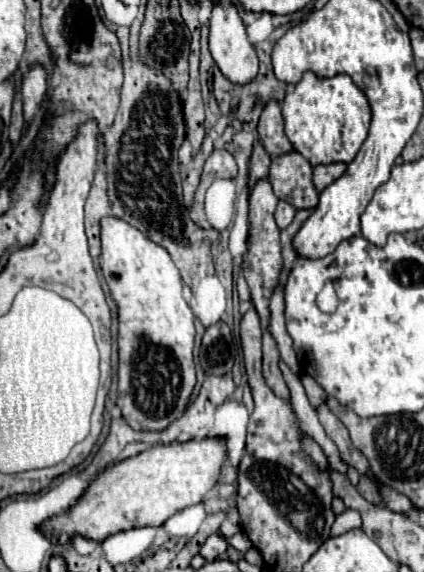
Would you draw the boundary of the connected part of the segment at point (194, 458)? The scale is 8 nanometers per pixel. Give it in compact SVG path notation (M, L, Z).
M203 438L183 444L153 446L137 456L105 468L83 492L75 506L67 512L47 518L39 528L47 536L61 534L83 536L87 540L103 542L107 536L121 530L161 526L179 510L199 504L201 498L217 484L223 462L227 458L225 438Z

